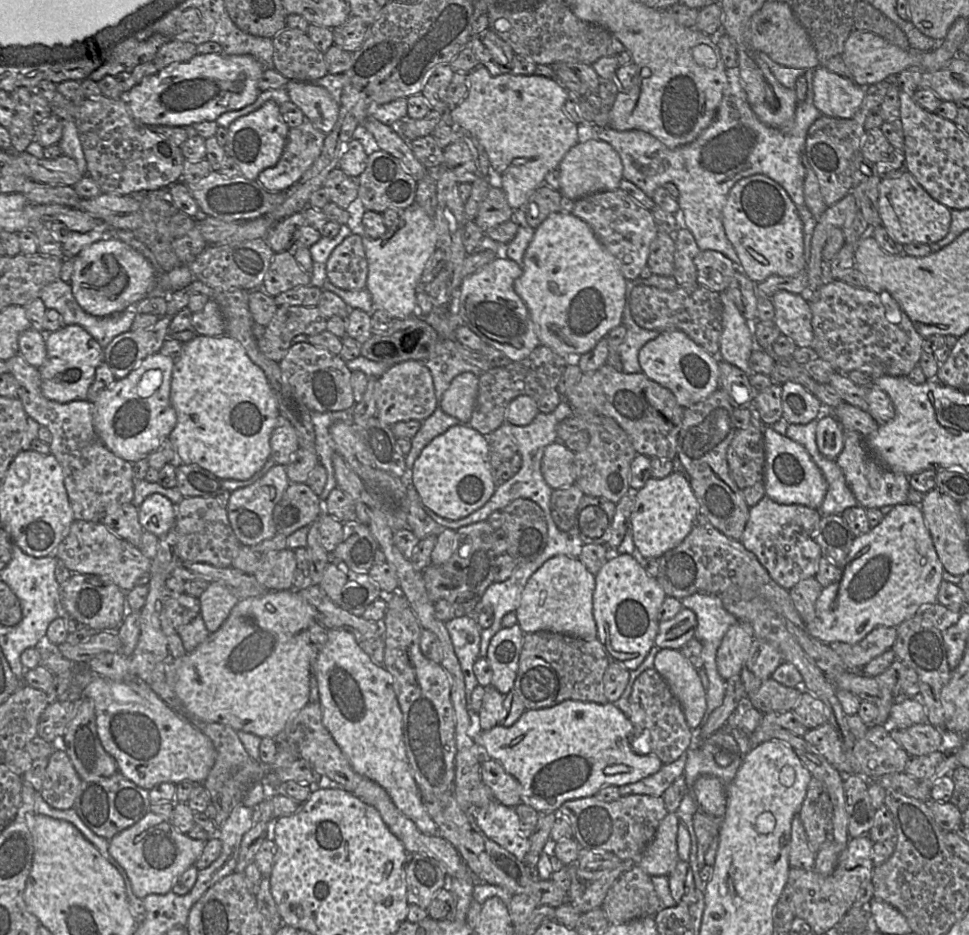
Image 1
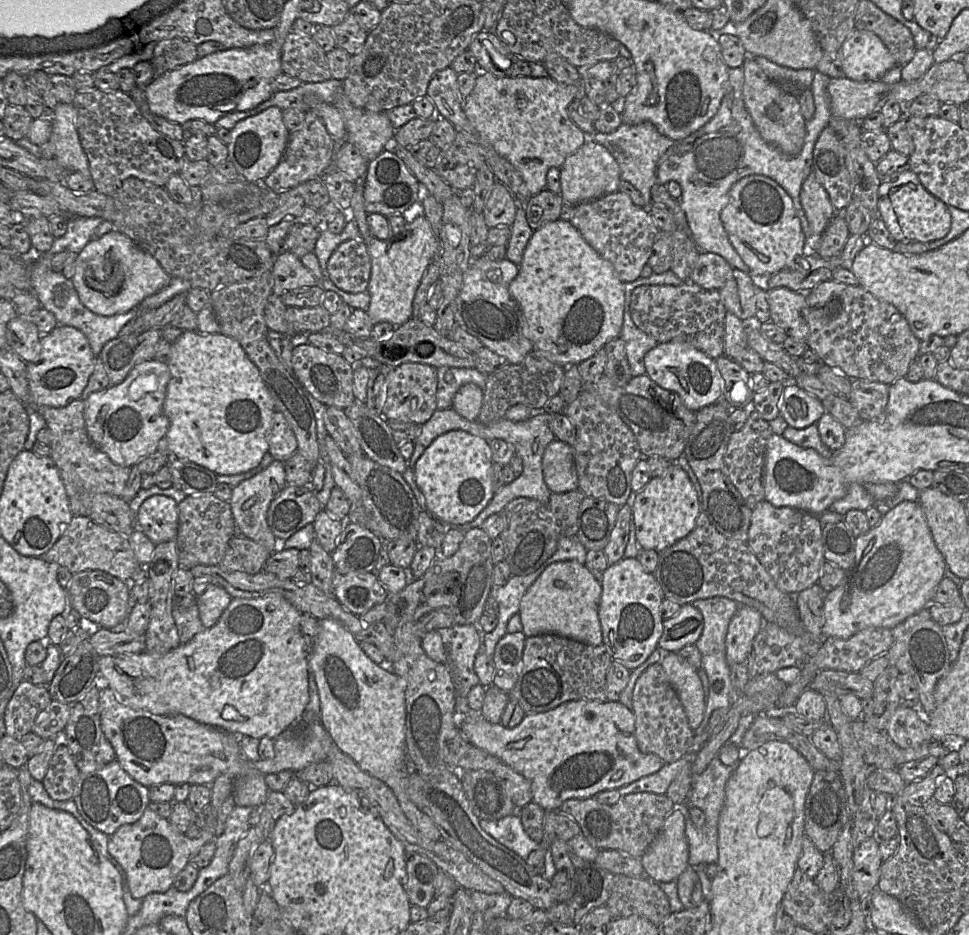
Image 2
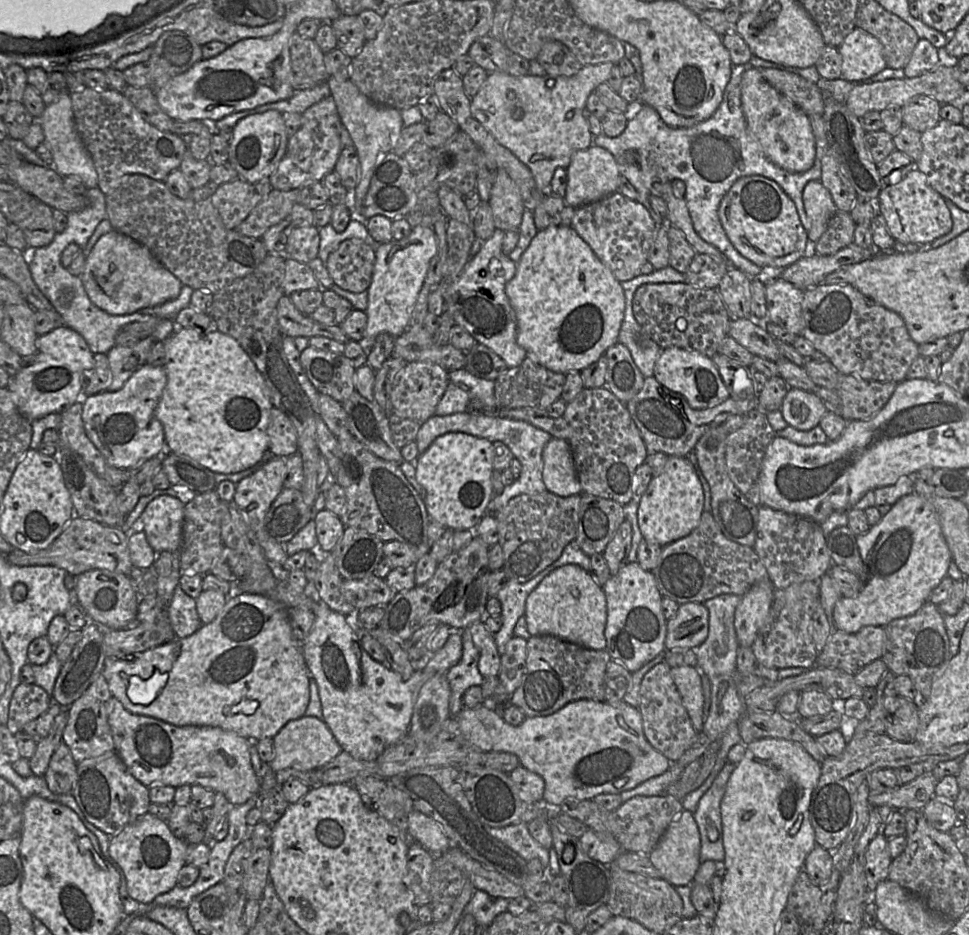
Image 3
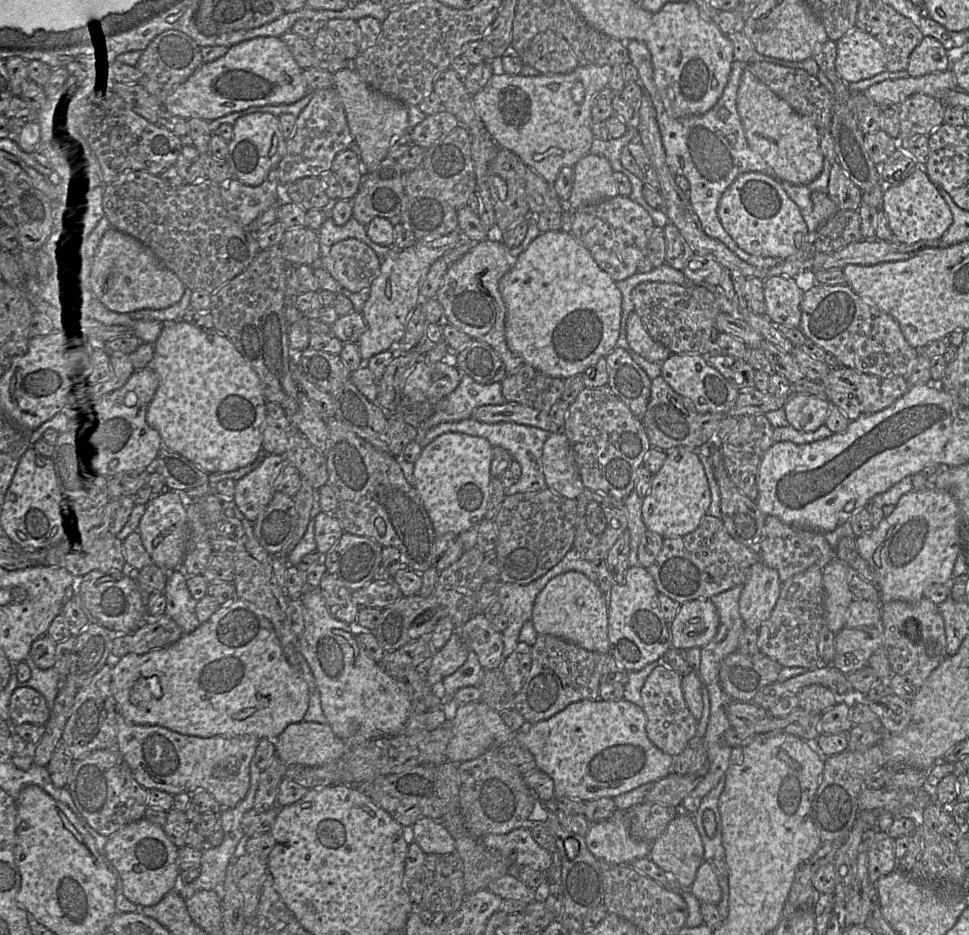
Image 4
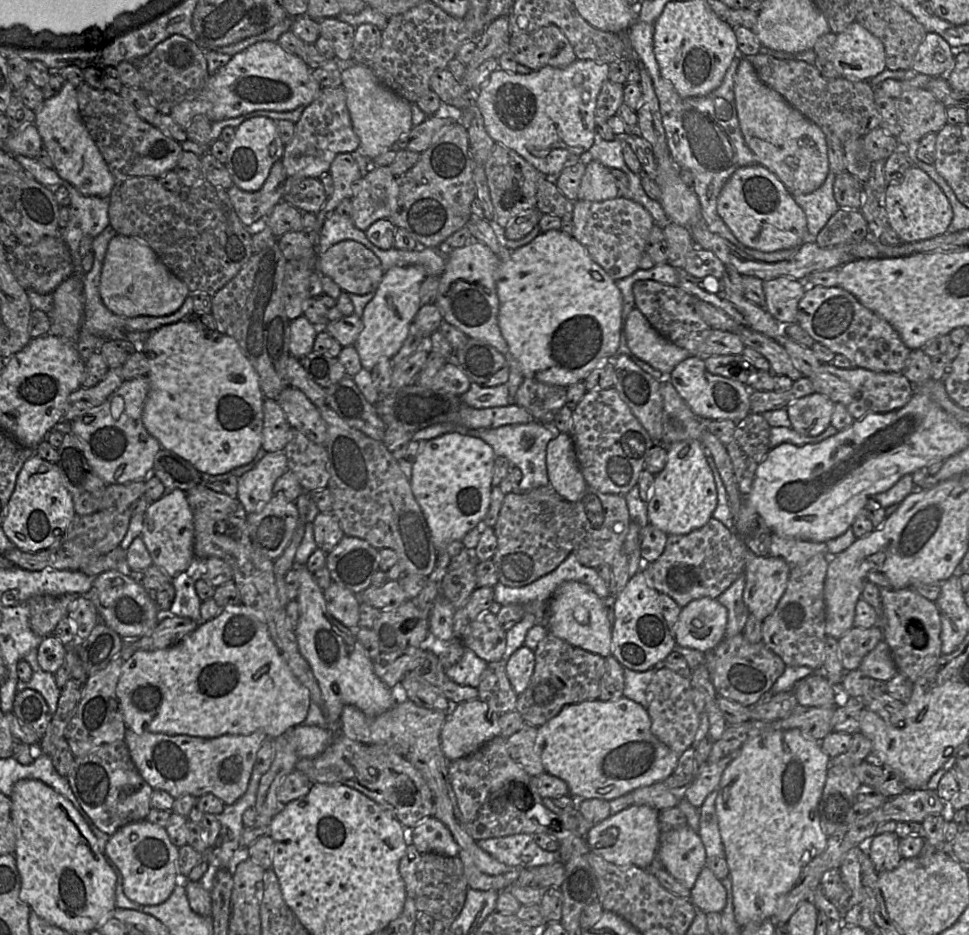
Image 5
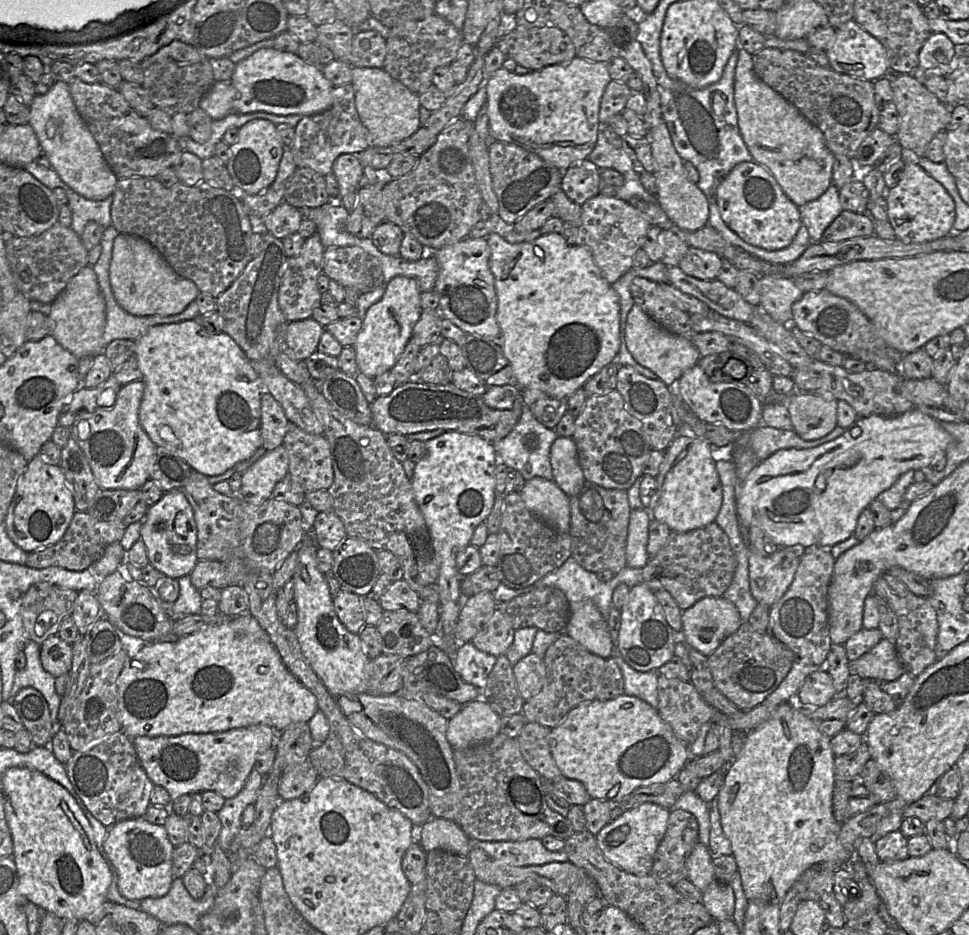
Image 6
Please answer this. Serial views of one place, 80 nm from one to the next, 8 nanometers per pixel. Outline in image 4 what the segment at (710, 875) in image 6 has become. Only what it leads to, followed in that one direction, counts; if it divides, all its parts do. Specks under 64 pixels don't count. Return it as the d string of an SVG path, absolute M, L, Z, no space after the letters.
M678 814L652 843L649 858L672 874L682 889L689 889L704 862L704 847L693 815Z

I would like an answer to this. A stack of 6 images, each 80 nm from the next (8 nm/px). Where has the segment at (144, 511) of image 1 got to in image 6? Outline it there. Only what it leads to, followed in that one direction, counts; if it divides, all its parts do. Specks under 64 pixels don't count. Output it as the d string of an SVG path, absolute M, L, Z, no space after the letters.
M173 489L165 492L159 501L148 507L142 520L141 539L145 543L149 562L164 576L179 579L191 574L198 562L197 526L192 506L182 489Z

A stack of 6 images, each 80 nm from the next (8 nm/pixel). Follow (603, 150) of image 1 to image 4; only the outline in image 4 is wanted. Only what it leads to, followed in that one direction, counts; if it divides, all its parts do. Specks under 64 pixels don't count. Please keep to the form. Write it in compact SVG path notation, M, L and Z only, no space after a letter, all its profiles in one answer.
M588 153L573 168L574 182L566 203L569 209L575 211L619 195L614 171L604 156Z

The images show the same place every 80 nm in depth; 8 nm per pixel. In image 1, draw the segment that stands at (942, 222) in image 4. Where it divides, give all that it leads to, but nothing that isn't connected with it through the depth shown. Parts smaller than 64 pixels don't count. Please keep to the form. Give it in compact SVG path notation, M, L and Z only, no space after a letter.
M908 171L899 177L881 180L878 192L881 224L898 243L902 245L933 244L948 234L951 225L951 210L933 199Z

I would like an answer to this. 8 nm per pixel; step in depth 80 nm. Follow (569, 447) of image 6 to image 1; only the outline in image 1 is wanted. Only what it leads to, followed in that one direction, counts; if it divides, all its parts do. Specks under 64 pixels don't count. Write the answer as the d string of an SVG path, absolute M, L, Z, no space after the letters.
M560 441L547 445L541 461L541 473L553 489L575 484L574 452Z

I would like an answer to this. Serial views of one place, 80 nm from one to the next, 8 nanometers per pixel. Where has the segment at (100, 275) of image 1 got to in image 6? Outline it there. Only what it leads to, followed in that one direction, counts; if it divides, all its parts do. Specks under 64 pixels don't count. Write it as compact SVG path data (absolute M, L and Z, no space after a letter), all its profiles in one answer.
M120 233L114 240L109 278L119 306L135 316L179 314L200 293L196 284L178 275L153 245L129 234Z

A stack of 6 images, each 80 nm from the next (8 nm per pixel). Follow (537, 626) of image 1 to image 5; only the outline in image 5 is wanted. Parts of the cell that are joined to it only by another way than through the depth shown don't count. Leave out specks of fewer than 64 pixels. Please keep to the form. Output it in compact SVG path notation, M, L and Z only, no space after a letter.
M567 581L559 585L547 602L547 631L567 643L598 654L603 658L611 655L611 624L600 598L588 585Z

